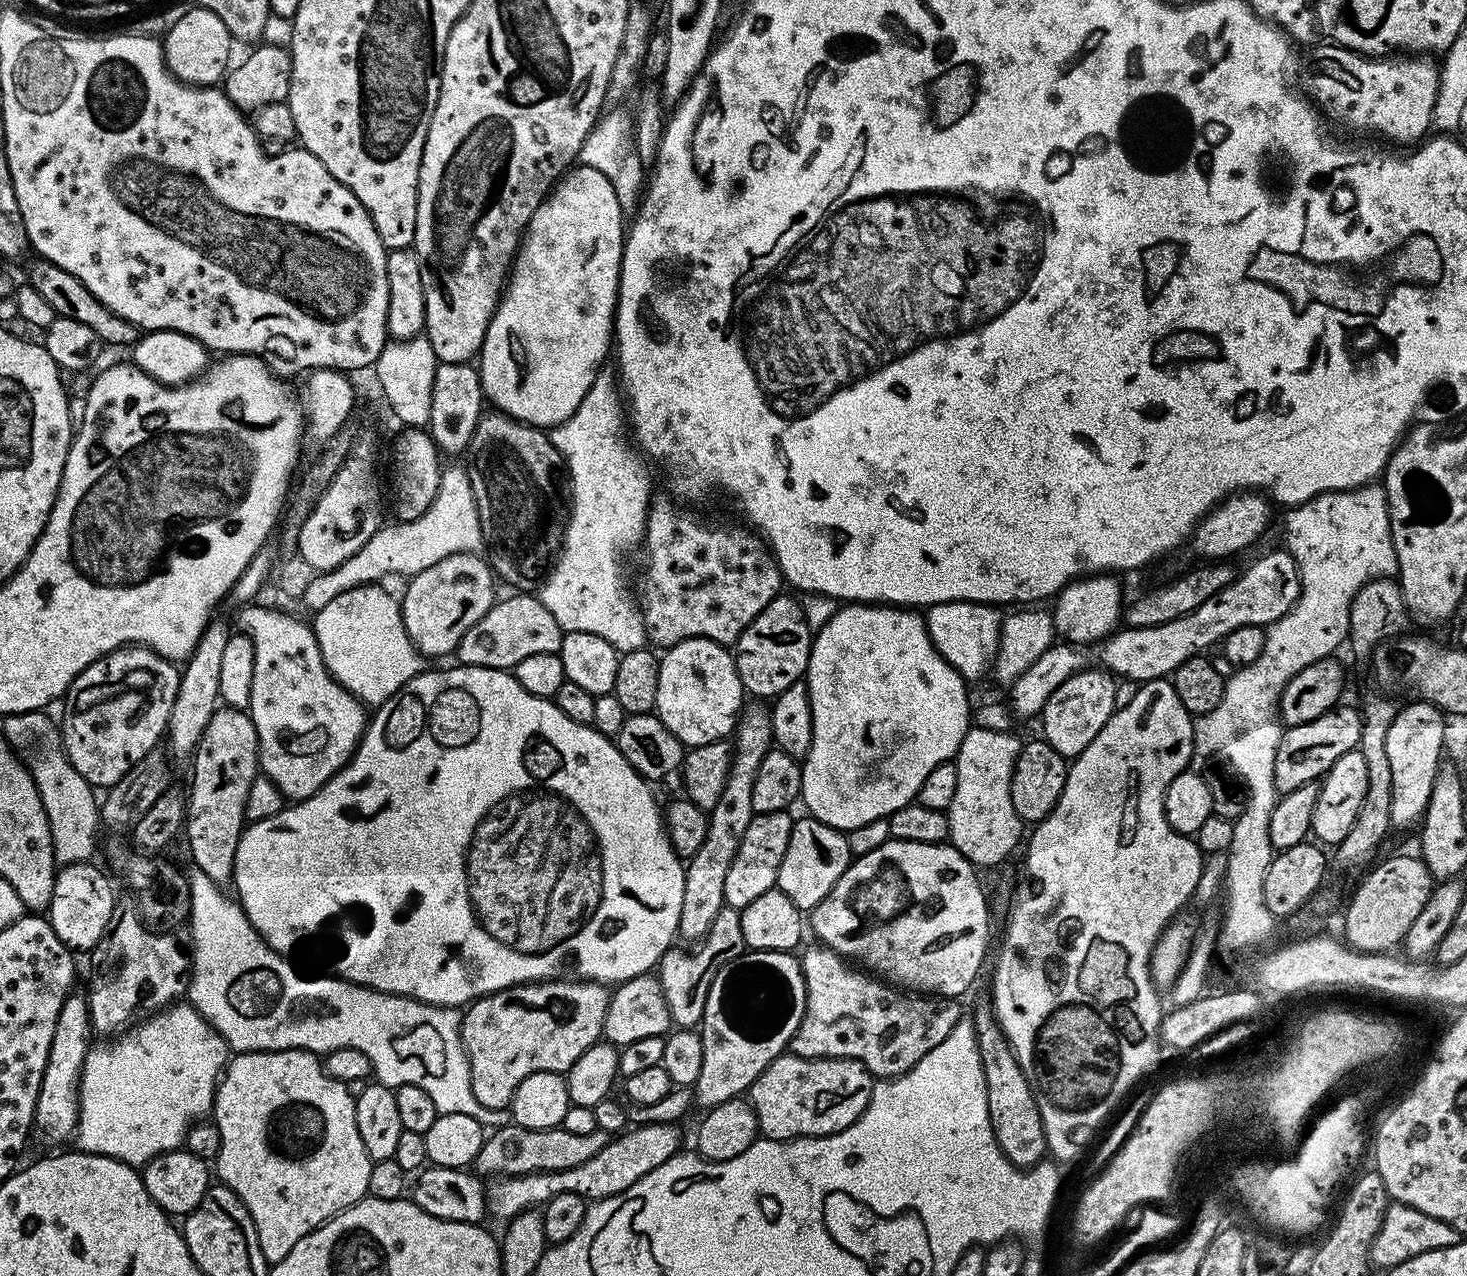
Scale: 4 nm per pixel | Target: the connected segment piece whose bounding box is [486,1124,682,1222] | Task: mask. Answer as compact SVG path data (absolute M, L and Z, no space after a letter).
M642 1124L609 1139L608 1145L590 1162L582 1162L574 1170L561 1172L532 1172L528 1176L505 1176L496 1178L487 1185L488 1210L501 1222L513 1220L520 1212L539 1209L554 1194L576 1192L585 1201L605 1200L611 1196L620 1196L622 1190L630 1190L638 1178L650 1174L650 1170L658 1170L662 1162L681 1151L680 1132L676 1124Z

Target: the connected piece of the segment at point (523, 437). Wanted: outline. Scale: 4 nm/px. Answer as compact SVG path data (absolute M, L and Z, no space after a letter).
M488 410L481 415L478 426L472 435L472 441L468 444L466 453L466 471L470 478L470 486L474 490L474 502L478 506L478 518L482 526L484 543L486 545L486 558L490 563L492 570L497 577L500 576L508 584L513 584L516 590L532 590L537 587L552 571L553 564L556 563L557 556L560 555L560 549L564 543L564 530L566 527L566 480L562 473L565 471L564 456L552 444L551 435L547 431L531 424L524 424L520 420L515 420L512 416L507 416L505 412L499 410Z

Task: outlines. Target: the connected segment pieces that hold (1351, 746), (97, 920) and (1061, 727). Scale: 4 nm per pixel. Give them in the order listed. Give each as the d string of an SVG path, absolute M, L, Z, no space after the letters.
M1337 707L1325 716L1314 718L1305 724L1291 725L1281 735L1280 745L1274 758L1274 782L1277 793L1285 794L1298 790L1312 781L1327 776L1328 771L1342 758L1342 754L1357 751L1362 734L1362 716L1352 708Z
M85 862L82 864L66 864L57 871L54 882L54 894L52 895L52 907L50 909L50 919L54 934L62 938L62 942L67 948L75 950L77 953L87 953L96 947L104 938L104 933L108 931L116 912L116 896L112 893L112 884L108 881L108 876L100 868L95 868L95 863Z
M1085 670L1071 676L1046 702L1042 713L1044 720L1043 739L1047 740L1050 747L1058 750L1058 754L1065 758L1075 758L1080 755L1086 746L1102 730L1102 726L1107 722L1117 707L1116 684L1107 671L1092 672Z

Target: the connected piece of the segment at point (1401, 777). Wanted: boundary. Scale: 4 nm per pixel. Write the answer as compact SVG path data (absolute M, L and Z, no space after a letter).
M1417 699L1416 704L1408 704L1397 711L1394 722L1386 734L1386 758L1390 758L1390 778L1392 779L1392 819L1391 827L1408 828L1411 824L1419 825L1425 810L1428 809L1428 799L1432 796L1432 787L1436 785L1436 774L1442 767L1440 755L1444 752L1444 720L1445 713L1435 704L1427 700Z

